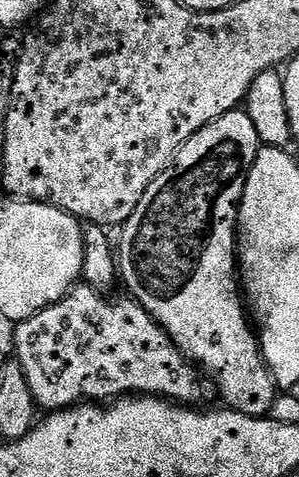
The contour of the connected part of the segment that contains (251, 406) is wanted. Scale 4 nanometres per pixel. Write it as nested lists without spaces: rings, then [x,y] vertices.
[[[246,110],[226,112],[221,118],[209,122],[209,126],[197,130],[197,134],[193,134],[193,138],[189,138],[189,142],[185,142],[181,146],[181,150],[175,155],[174,162],[155,179],[149,186],[149,190],[145,190],[145,198],[141,198],[141,202],[137,202],[137,210],[133,210],[133,214],[128,218],[126,224],[122,225],[121,232],[123,232],[123,237],[117,240],[117,263],[122,287],[127,287],[131,291],[128,293],[130,293],[134,300],[171,335],[171,341],[175,343],[179,353],[186,356],[192,364],[202,369],[209,377],[209,380],[209,375],[211,375],[211,380],[215,383],[215,388],[219,391],[220,398],[227,403],[224,405],[230,411],[240,412],[246,416],[266,417],[275,402],[277,385],[275,379],[271,377],[271,371],[263,357],[263,350],[259,347],[259,337],[256,329],[253,327],[252,321],[249,319],[248,309],[247,312],[243,309],[244,297],[241,295],[241,280],[237,275],[239,203],[243,200],[247,175],[257,158],[260,147],[257,130],[253,127],[253,118],[249,118]]]

